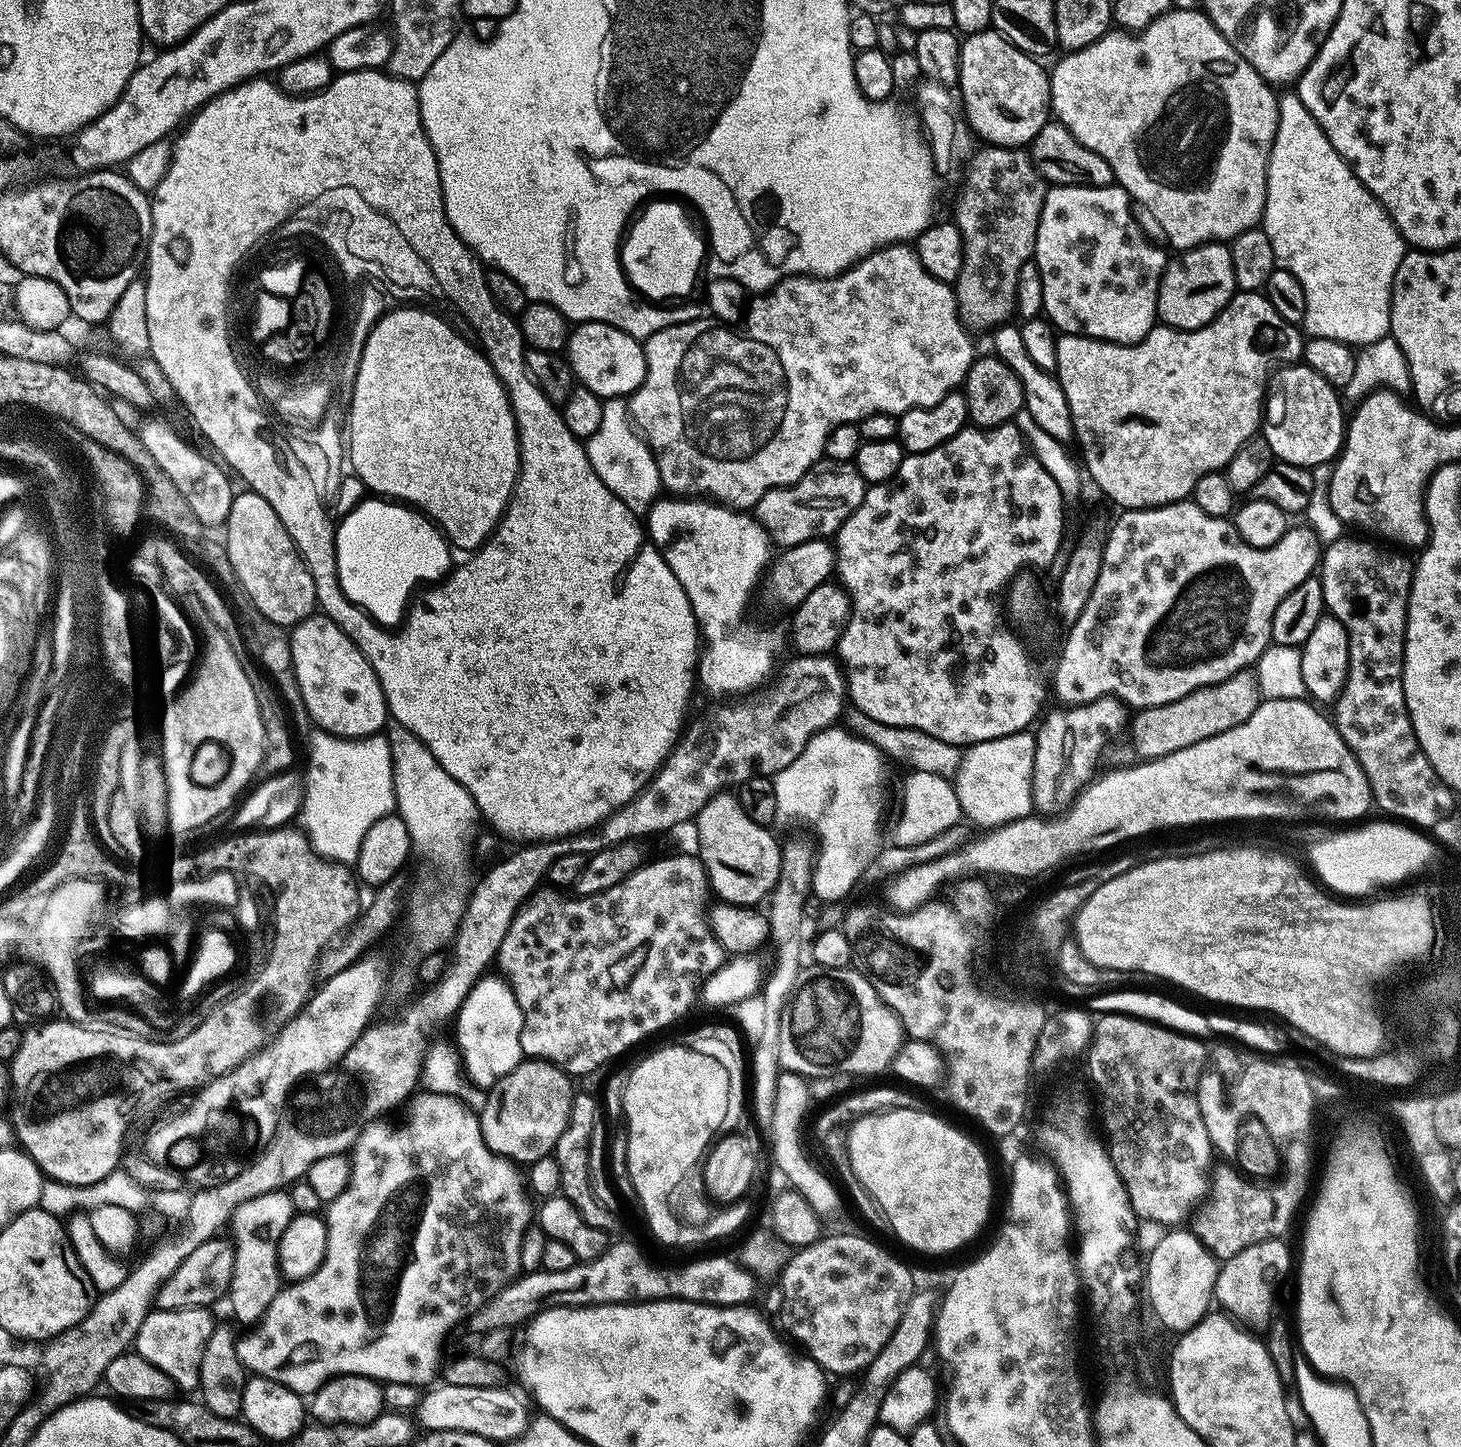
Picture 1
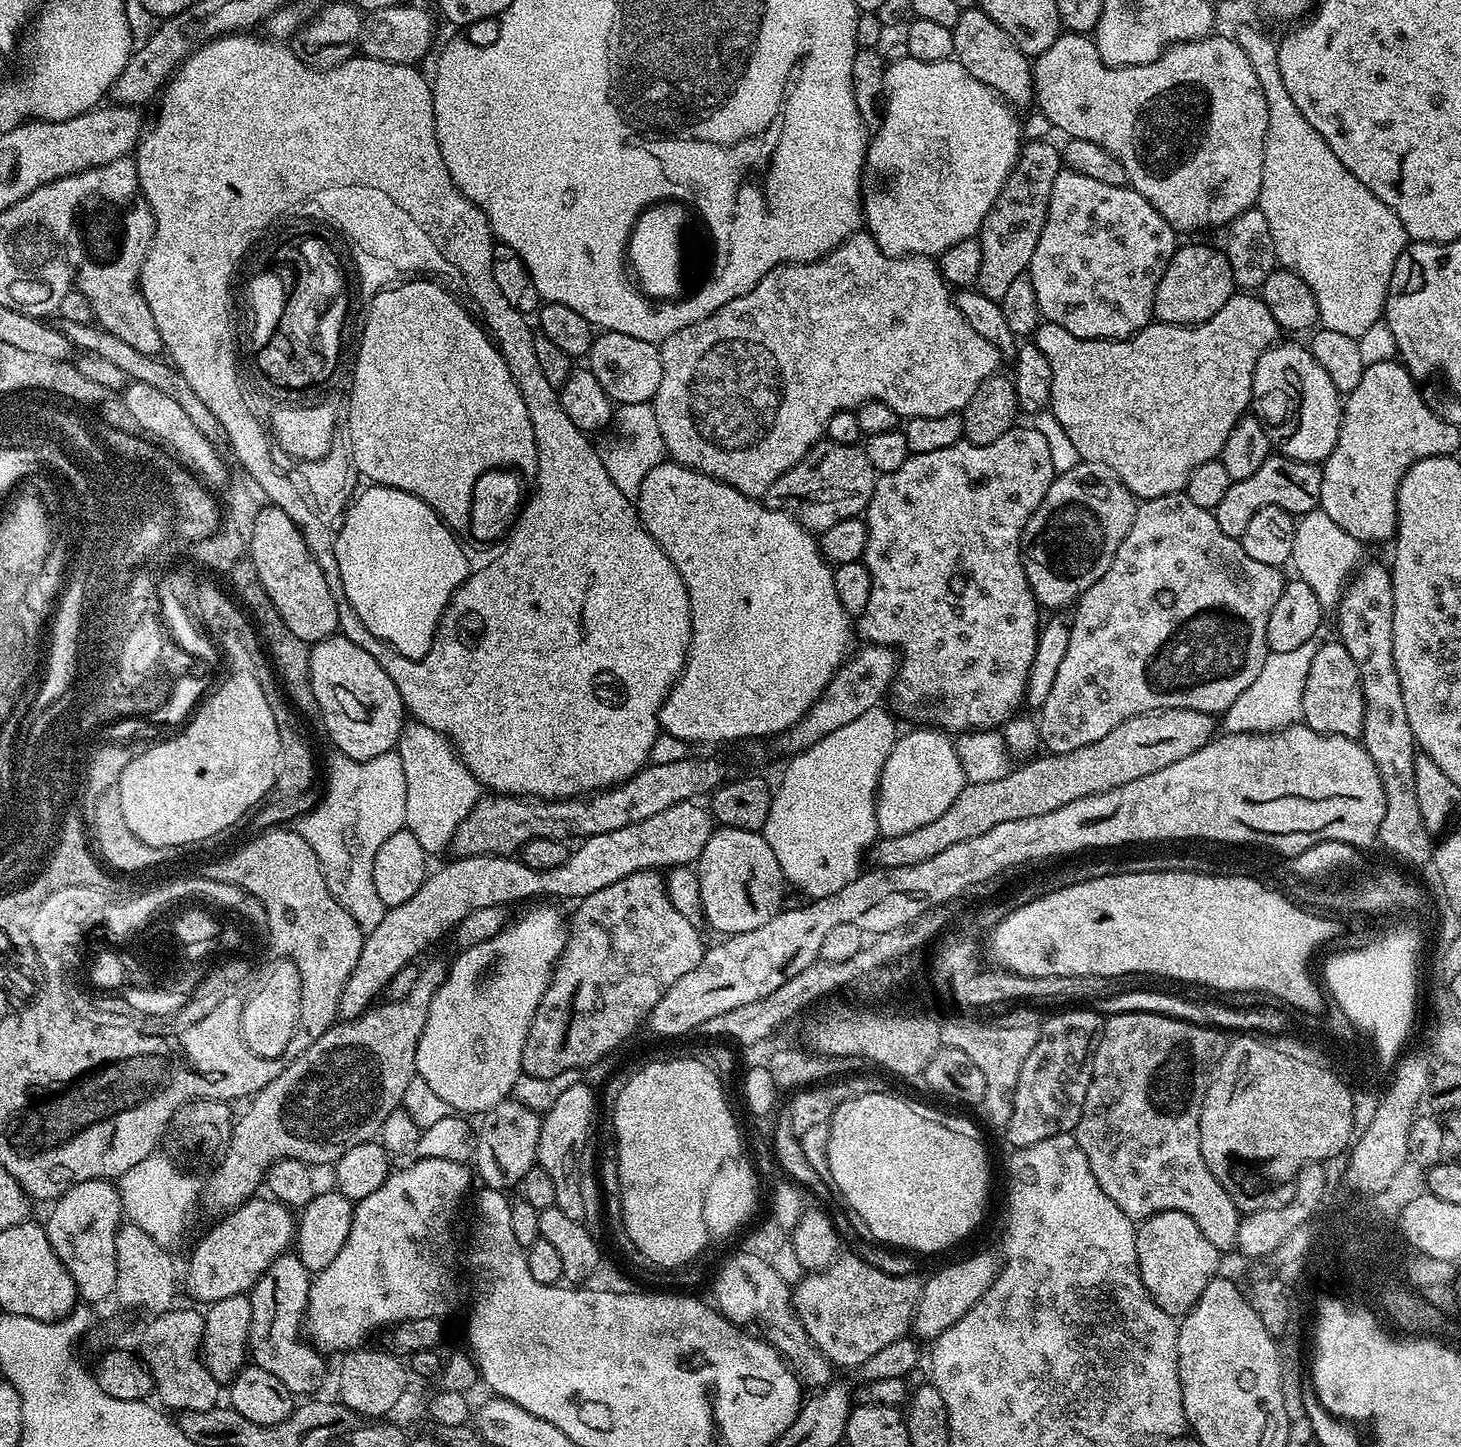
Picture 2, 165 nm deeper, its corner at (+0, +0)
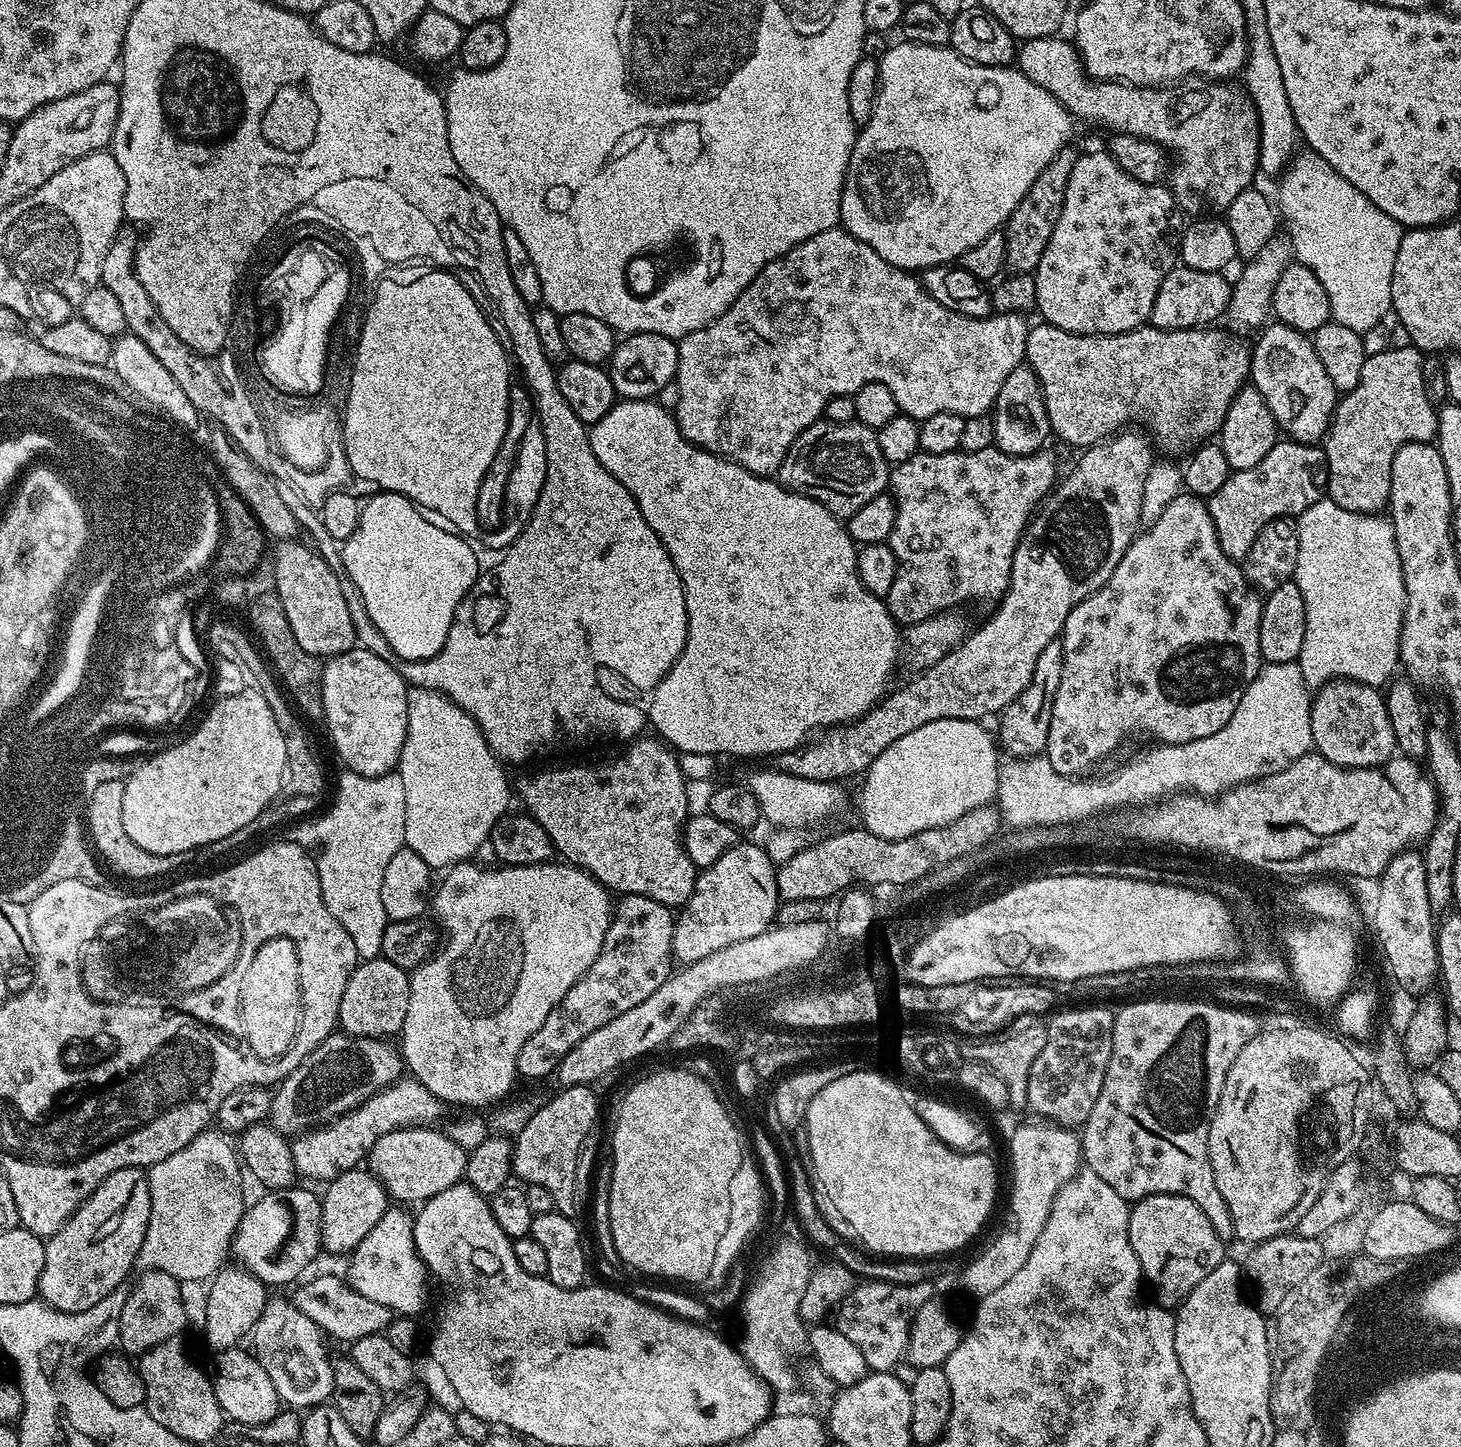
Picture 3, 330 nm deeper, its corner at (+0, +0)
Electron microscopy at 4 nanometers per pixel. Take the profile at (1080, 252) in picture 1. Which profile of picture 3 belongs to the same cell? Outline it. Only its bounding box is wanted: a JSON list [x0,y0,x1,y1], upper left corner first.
[1034,150,1179,336]

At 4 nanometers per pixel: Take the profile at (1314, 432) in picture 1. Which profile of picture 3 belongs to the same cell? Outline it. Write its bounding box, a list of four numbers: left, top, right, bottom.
[1250,322,1338,444]

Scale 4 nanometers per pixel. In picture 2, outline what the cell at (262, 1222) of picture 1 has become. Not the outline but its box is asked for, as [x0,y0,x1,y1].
[248,1254,325,1398]

